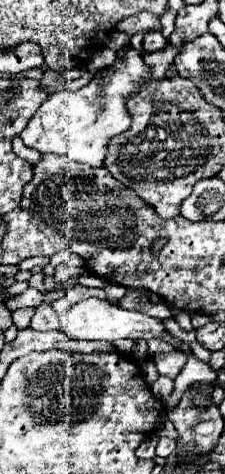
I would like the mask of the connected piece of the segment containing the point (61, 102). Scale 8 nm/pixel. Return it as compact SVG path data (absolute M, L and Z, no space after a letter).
M129 45L129 49L125 49L123 57L117 57L113 65L105 67L103 71L99 71L99 77L95 75L91 83L83 85L77 91L71 89L63 89L57 91L53 95L49 95L49 99L35 111L35 115L31 117L29 125L25 127L25 131L21 133L21 139L27 147L37 149L39 153L55 153L55 155L67 155L73 161L79 163L87 163L91 167L103 167L105 155L107 155L107 147L109 141L117 135L121 135L123 131L129 129L131 125L131 117L129 111L125 107L129 95L135 95L137 91L141 91L143 87L147 87L151 83L151 67L143 61L143 51L141 49L133 49Z

